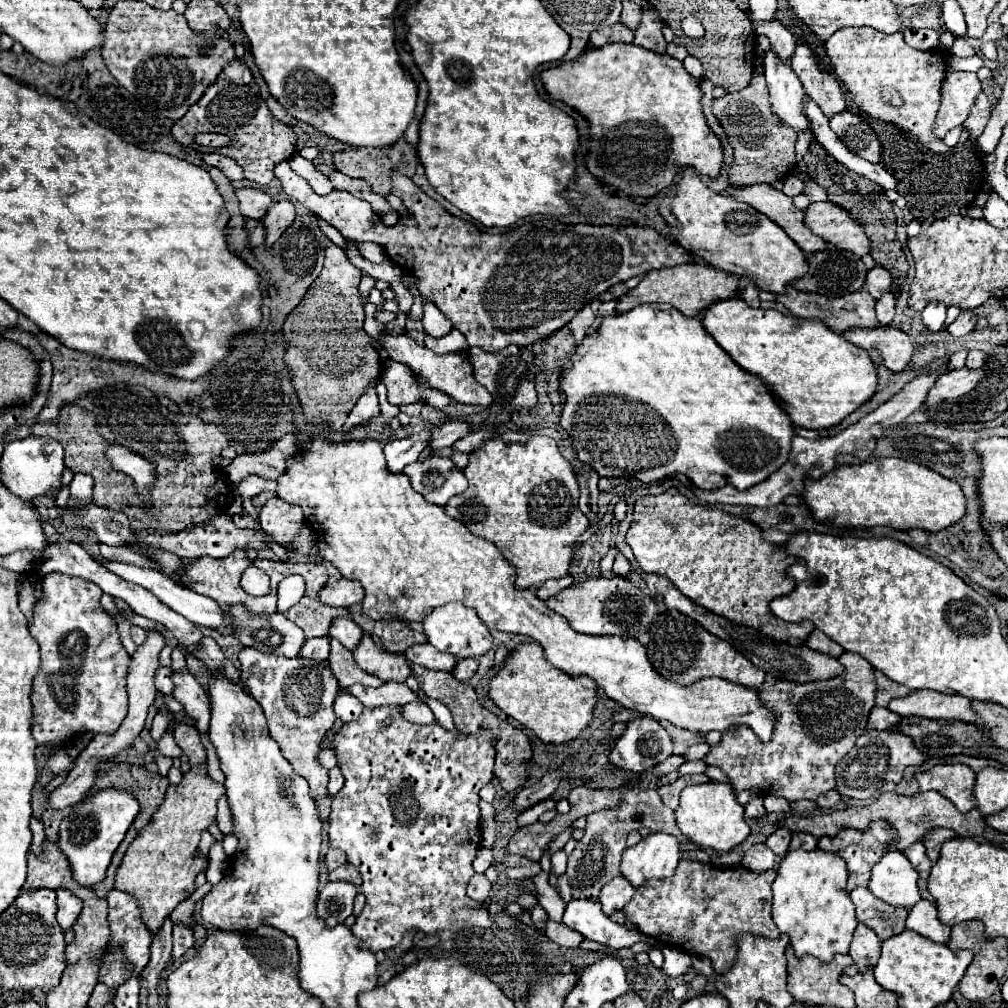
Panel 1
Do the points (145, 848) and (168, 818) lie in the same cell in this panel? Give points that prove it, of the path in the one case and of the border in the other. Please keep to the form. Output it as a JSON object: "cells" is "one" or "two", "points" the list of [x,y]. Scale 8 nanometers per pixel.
{"cells":"one","points":[[155,833]]}

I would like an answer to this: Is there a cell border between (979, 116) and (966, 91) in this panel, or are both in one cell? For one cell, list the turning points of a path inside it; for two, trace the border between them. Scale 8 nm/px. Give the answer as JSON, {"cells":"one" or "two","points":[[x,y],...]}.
{"cells":"two","points":[[963,125],[965,123],[965,120],[967,119],[967,116],[971,113],[972,107],[975,105],[977,98],[982,93],[984,93]]}

